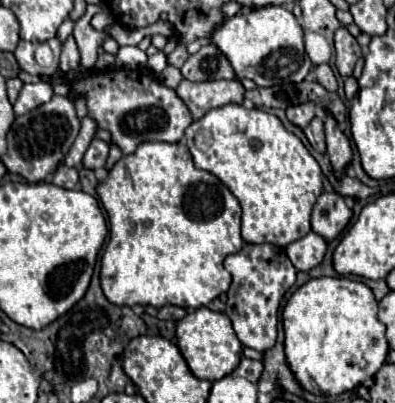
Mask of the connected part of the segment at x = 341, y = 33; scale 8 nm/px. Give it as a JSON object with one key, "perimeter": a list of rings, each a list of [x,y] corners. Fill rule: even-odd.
{"perimeter":[[[339,27],[335,31],[335,65],[337,71],[343,77],[349,77],[353,73],[355,63],[361,59],[361,47],[355,41],[355,37],[349,35],[349,31],[345,27]]]}

